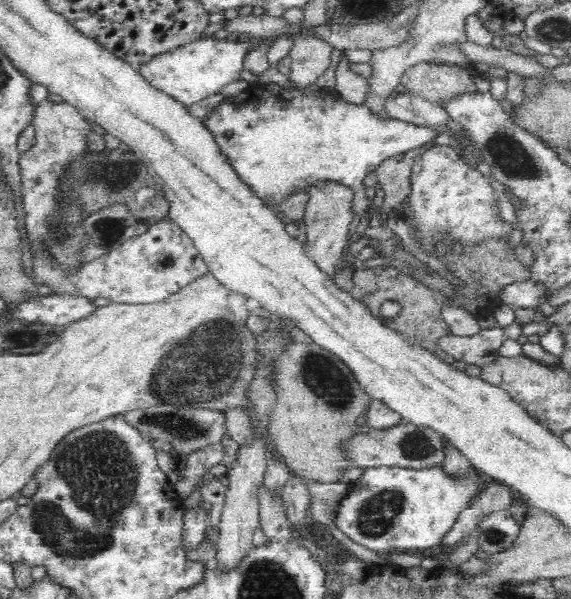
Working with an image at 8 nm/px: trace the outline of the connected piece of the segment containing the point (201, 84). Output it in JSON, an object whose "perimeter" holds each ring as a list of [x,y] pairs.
{"perimeter":[[[211,35],[176,48],[173,52],[156,56],[154,60],[140,65],[138,71],[152,86],[188,108],[194,102],[200,102],[205,96],[218,93],[227,84],[235,81],[240,83],[244,60],[260,46],[262,46],[260,37],[249,37],[246,42],[238,42],[220,40]]]}

